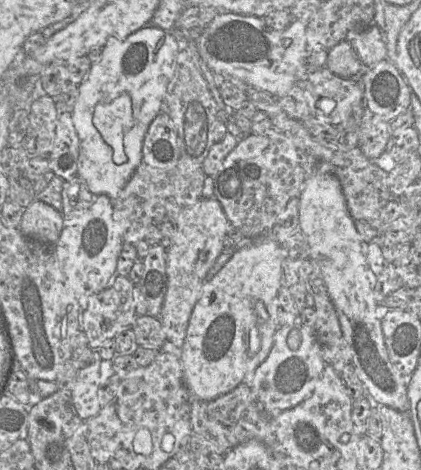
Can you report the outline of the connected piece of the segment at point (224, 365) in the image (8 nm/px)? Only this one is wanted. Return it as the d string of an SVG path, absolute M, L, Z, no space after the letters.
M271 233L257 237L250 245L236 251L210 281L203 284L191 313L186 337L179 351L185 385L192 397L213 400L231 392L249 373L268 357L278 322L278 294L282 286L285 249Z

